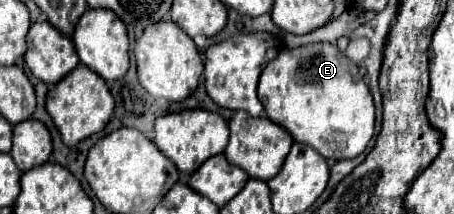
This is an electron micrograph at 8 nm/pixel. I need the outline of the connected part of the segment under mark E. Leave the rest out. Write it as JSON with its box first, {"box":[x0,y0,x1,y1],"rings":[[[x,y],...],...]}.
{"box":[259,43,373,159],"rings":[[[333,43],[281,49],[259,77],[259,99],[273,123],[285,127],[295,141],[317,149],[325,159],[353,159],[367,149],[373,137],[371,91],[355,65]]]}

